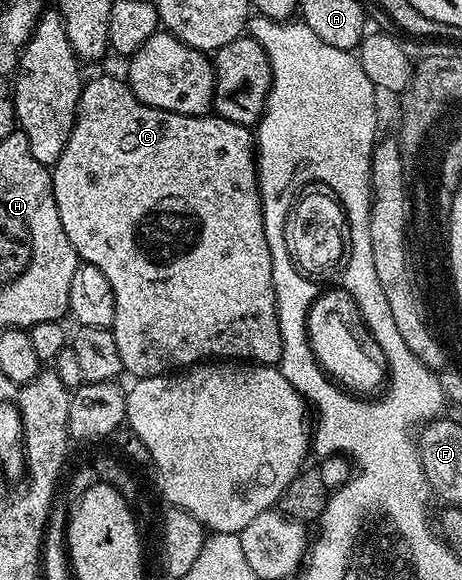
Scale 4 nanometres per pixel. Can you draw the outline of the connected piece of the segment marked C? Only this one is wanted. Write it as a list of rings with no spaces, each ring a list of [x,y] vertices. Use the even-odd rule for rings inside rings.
[[[96,77],[93,81],[85,80],[80,91],[80,102],[76,108],[76,125],[70,131],[70,139],[66,143],[66,151],[58,159],[56,165],[51,166],[52,186],[54,187],[54,203],[58,203],[58,219],[62,219],[62,227],[66,231],[66,239],[74,247],[77,258],[85,265],[98,267],[106,279],[110,279],[110,287],[114,291],[114,303],[116,304],[116,314],[111,323],[111,331],[114,339],[118,343],[118,355],[122,355],[124,373],[133,378],[141,377],[162,377],[171,374],[173,371],[184,371],[194,365],[207,362],[209,359],[227,359],[232,363],[251,363],[254,365],[279,366],[282,359],[282,331],[278,323],[278,311],[276,310],[276,292],[274,291],[274,279],[272,278],[272,260],[270,259],[270,243],[266,243],[266,231],[264,230],[264,208],[260,202],[260,175],[256,168],[256,143],[254,133],[249,126],[239,125],[233,121],[228,121],[219,115],[201,115],[191,117],[181,113],[171,113],[165,109],[155,109],[146,103],[139,101],[132,88],[128,86],[127,80],[116,77]]]

